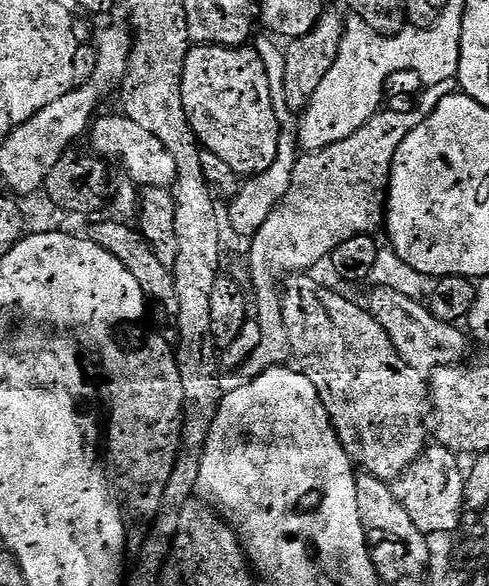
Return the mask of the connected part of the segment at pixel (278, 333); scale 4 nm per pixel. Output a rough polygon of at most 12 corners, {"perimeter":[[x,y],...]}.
{"perimeter":[[379,110],[304,153],[251,238],[249,381],[292,357],[282,284],[381,226],[413,127]]}

